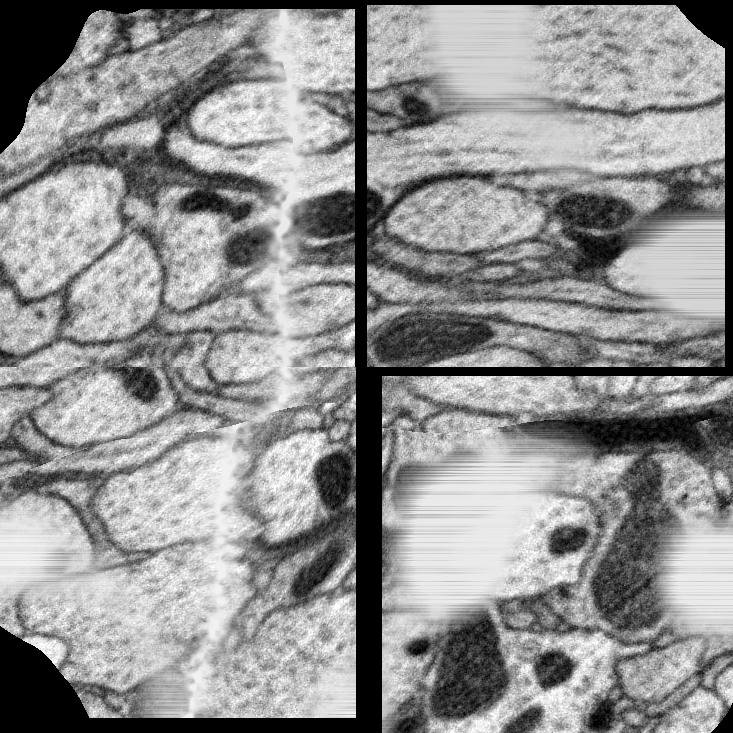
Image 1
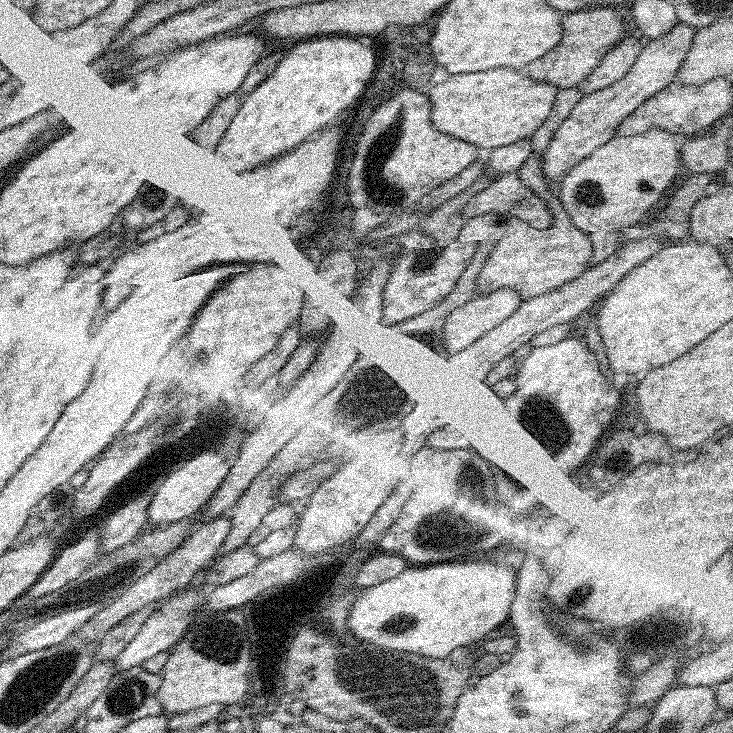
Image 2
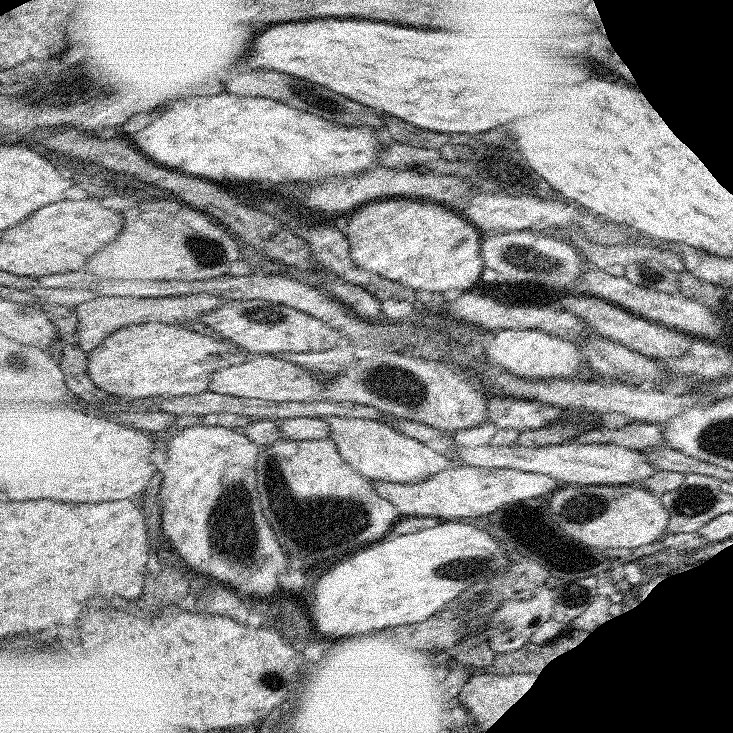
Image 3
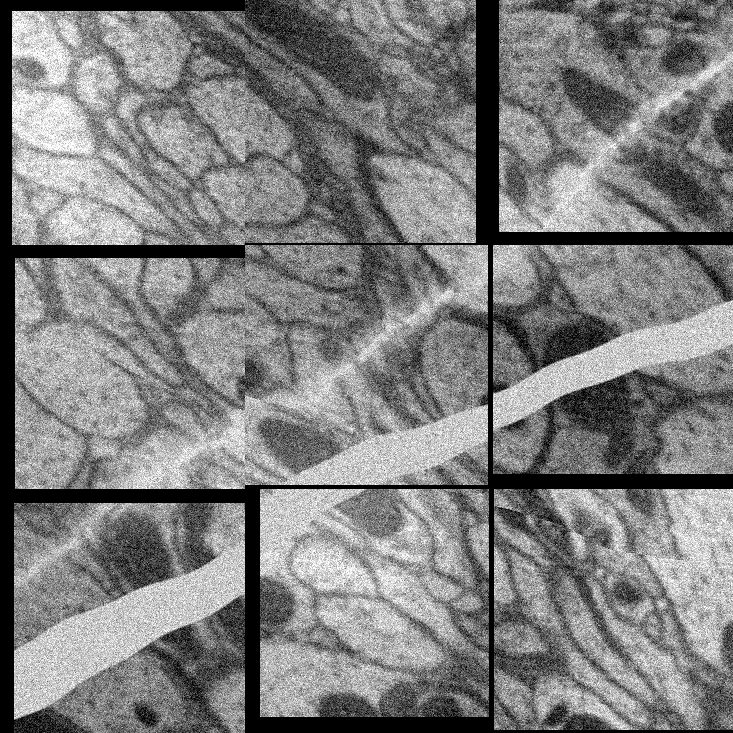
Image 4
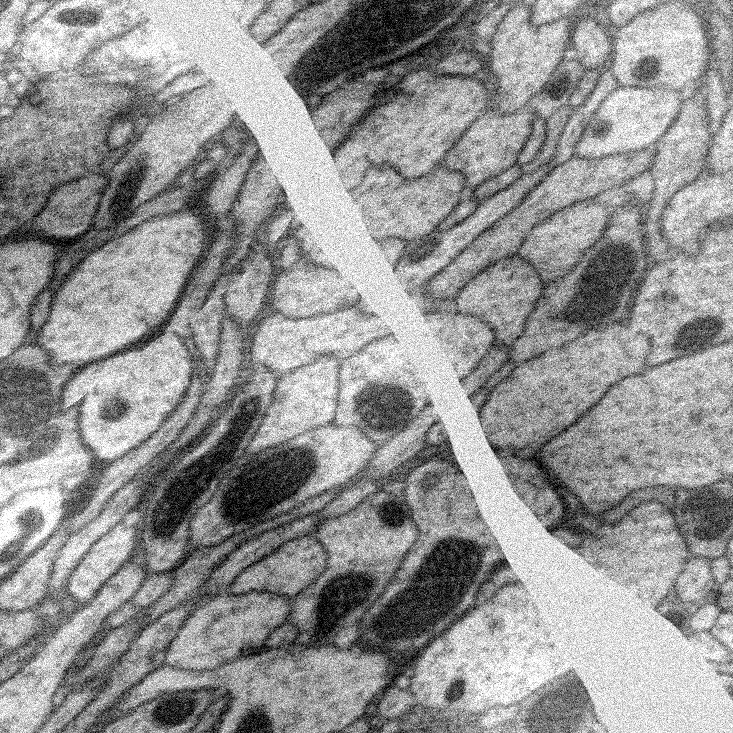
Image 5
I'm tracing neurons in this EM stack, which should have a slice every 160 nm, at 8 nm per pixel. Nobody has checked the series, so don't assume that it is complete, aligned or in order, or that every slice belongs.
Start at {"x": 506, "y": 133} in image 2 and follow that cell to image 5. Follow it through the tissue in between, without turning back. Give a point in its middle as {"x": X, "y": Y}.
{"x": 384, "y": 205}

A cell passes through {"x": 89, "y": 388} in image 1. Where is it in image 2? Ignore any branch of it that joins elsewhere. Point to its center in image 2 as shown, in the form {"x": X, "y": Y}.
{"x": 605, "y": 193}

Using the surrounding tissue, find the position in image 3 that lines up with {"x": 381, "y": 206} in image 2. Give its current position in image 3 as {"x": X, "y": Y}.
{"x": 205, "y": 267}

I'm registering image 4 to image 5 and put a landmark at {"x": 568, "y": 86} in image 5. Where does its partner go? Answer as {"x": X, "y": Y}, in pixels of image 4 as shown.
{"x": 122, "y": 99}

